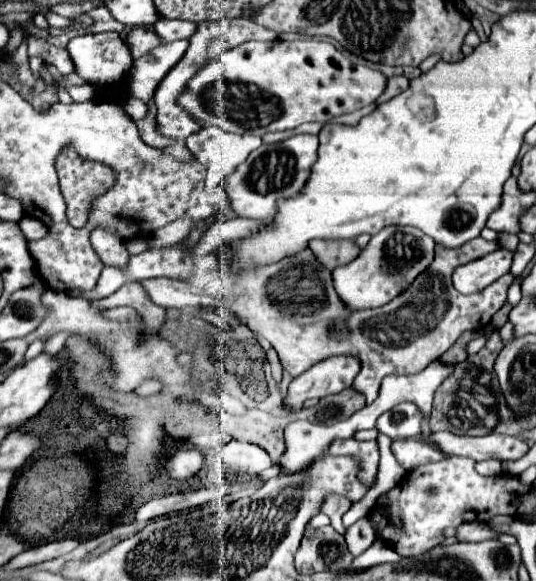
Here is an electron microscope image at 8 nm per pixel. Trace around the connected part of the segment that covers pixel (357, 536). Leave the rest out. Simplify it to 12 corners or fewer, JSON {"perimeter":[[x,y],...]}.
{"perimeter":[[367,517],[345,531],[349,551],[363,553],[375,541]]}

